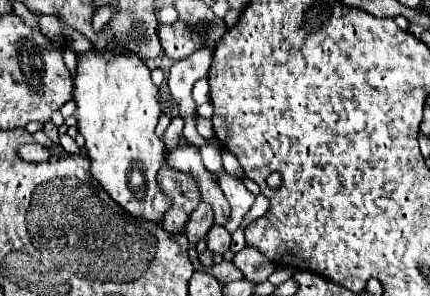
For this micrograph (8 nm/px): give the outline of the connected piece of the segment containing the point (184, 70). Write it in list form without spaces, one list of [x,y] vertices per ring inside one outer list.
[[[203,48],[197,50],[195,54],[191,54],[189,58],[183,60],[175,60],[169,72],[169,92],[173,96],[173,100],[179,106],[179,116],[185,120],[185,128],[183,128],[183,138],[197,146],[199,140],[199,132],[194,125],[194,114],[196,105],[191,96],[191,88],[195,84],[195,80],[207,76],[207,70],[213,62],[213,50],[211,48]]]

